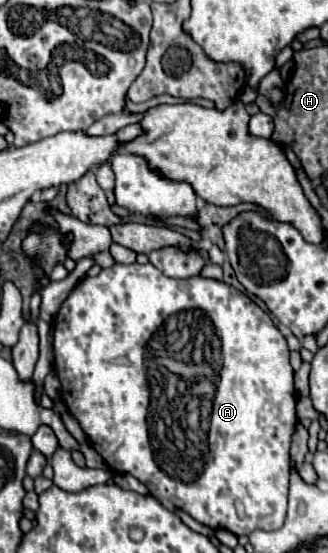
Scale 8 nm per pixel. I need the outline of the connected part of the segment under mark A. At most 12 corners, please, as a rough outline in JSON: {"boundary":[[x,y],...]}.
{"boundary":[[70,291],[62,401],[166,509],[282,527],[298,423],[248,295]]}

